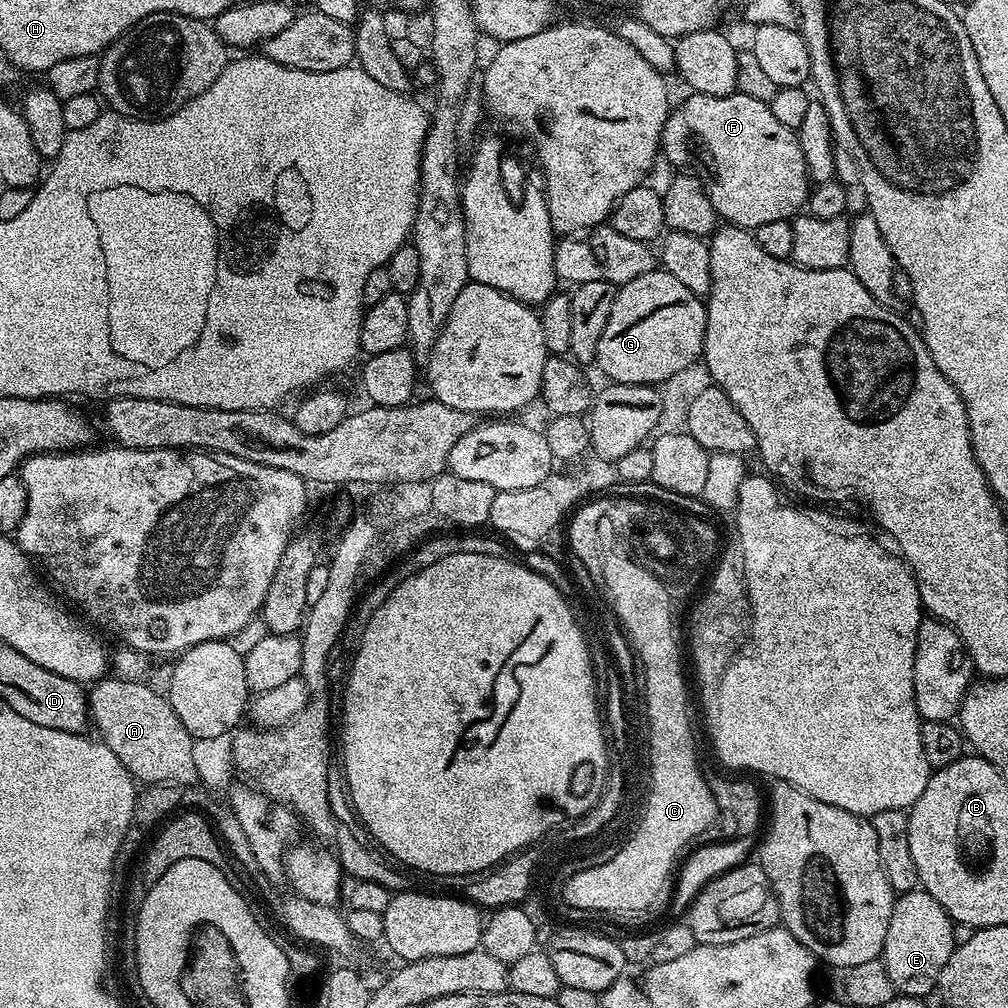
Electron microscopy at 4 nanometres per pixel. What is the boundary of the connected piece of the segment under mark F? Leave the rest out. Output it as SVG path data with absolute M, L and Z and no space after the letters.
M735 91L729 96L702 96L699 94L688 94L688 97L680 105L673 107L668 114L668 121L664 123L664 129L660 135L660 152L673 164L676 170L687 170L689 173L699 177L704 186L706 195L721 221L734 224L737 228L754 230L766 222L778 222L779 220L792 220L807 205L810 193L810 181L806 162L802 158L802 146L798 142L796 132L791 128L782 126L778 118L774 118L771 107L765 101L758 98L750 98L746 94Z

